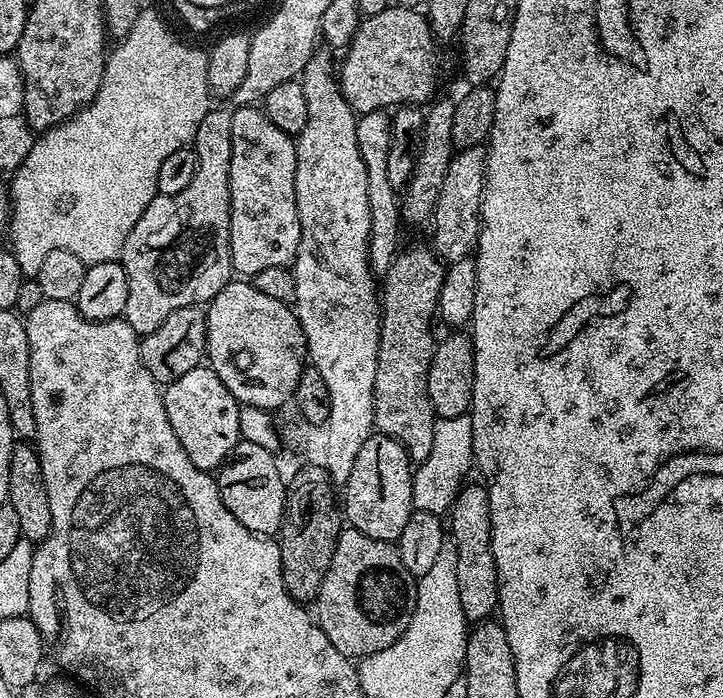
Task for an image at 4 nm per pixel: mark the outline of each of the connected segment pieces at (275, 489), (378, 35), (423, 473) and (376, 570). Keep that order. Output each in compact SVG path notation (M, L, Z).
M241 439L220 465L216 476L216 485L222 502L226 502L226 510L230 510L246 530L269 538L275 537L283 526L284 507L287 506L286 476L280 473L276 459L270 450L262 450L262 446Z
M390 6L373 16L364 16L358 30L352 35L351 44L343 53L344 61L339 61L338 64L340 89L346 102L350 102L350 106L357 114L378 112L387 109L387 104L427 105L437 95L436 83L440 80L440 60L436 57L436 47L438 41L432 35L432 28L428 25L427 15L423 11Z
M470 414L458 415L456 418L437 417L434 426L434 439L431 452L425 461L421 461L413 471L412 475L412 505L414 510L424 511L439 516L451 511L453 502L460 492L464 477L469 468L473 467L473 420Z
M345 527L314 599L315 619L330 638L330 646L343 656L372 656L389 648L410 626L416 613L416 581L402 564L393 541L370 538L357 528Z

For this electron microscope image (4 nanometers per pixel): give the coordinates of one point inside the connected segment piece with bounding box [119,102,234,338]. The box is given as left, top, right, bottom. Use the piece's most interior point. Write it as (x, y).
(178, 256)

